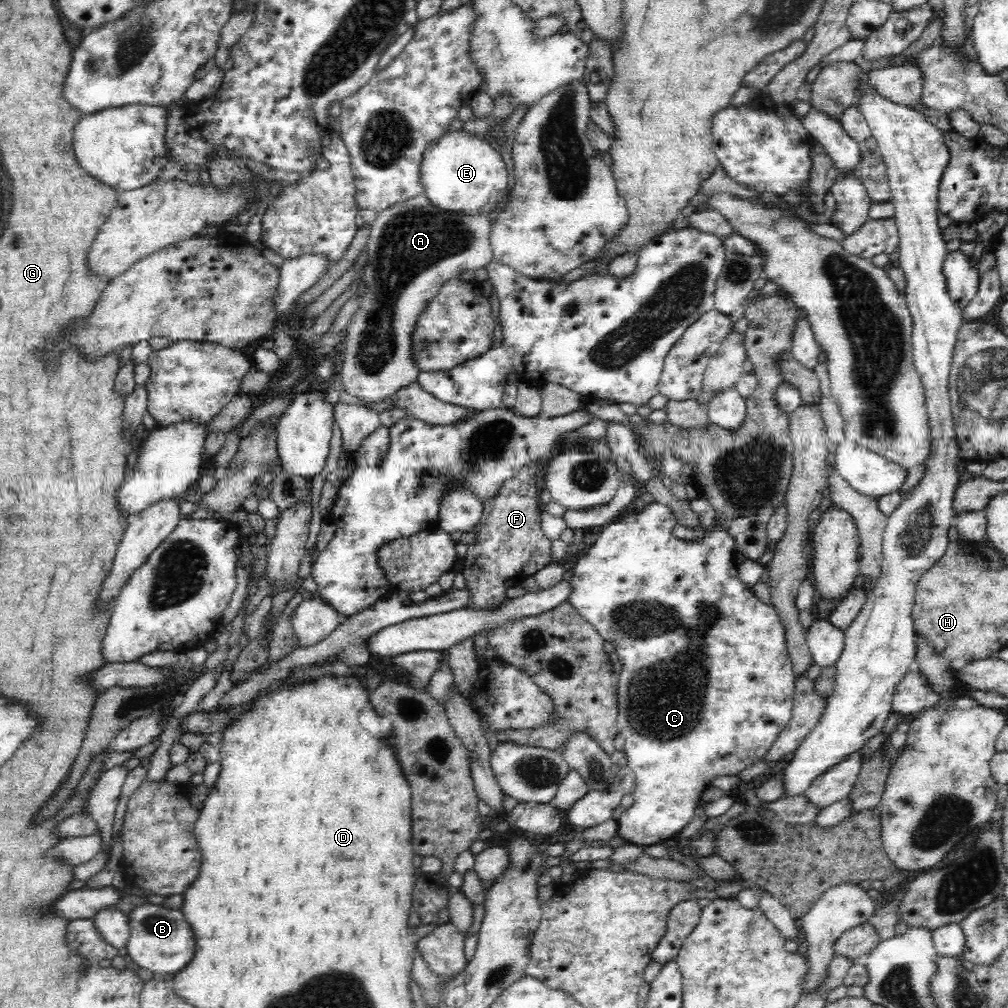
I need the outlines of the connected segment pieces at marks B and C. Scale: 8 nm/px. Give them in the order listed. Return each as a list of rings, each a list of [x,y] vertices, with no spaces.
[[[149,902],[140,904],[128,914],[130,934],[125,944],[131,960],[139,968],[150,970],[155,976],[175,974],[184,968],[194,954],[194,934],[184,920],[181,910],[155,905]]]
[[[650,503],[648,506],[642,510],[642,512],[634,512],[634,514],[628,514],[626,518],[618,520],[618,522],[612,521],[608,526],[604,525],[600,529],[600,535],[598,540],[592,545],[586,548],[586,554],[579,557],[576,565],[567,574],[566,581],[570,583],[570,596],[566,598],[566,602],[570,603],[572,607],[582,615],[582,618],[586,619],[595,629],[598,631],[598,634],[608,643],[612,643],[618,659],[622,662],[622,670],[620,670],[620,678],[618,678],[618,689],[617,689],[617,700],[618,700],[618,715],[617,715],[617,726],[619,728],[620,734],[623,735],[625,739],[625,746],[623,749],[624,754],[626,755],[627,765],[633,770],[635,778],[635,789],[632,792],[633,803],[630,808],[626,808],[617,822],[617,836],[623,838],[625,842],[630,842],[632,844],[638,844],[640,846],[652,846],[653,844],[658,844],[660,842],[665,842],[667,839],[670,839],[676,832],[681,832],[689,822],[694,818],[696,814],[696,809],[698,808],[698,802],[701,800],[703,792],[706,790],[707,786],[711,785],[711,782],[718,778],[718,776],[736,776],[742,772],[748,766],[752,766],[755,762],[765,759],[766,754],[772,748],[774,742],[779,738],[780,732],[784,730],[791,720],[791,713],[793,710],[793,693],[795,690],[795,680],[793,664],[791,664],[791,659],[789,658],[789,652],[787,652],[786,644],[786,635],[785,628],[783,624],[779,622],[778,611],[773,605],[768,605],[758,599],[756,595],[752,592],[751,588],[748,588],[738,576],[738,570],[736,570],[736,562],[734,562],[734,539],[730,537],[729,532],[722,532],[718,528],[722,526],[716,526],[716,532],[712,534],[706,534],[702,540],[698,542],[684,542],[680,538],[676,538],[672,531],[674,527],[679,524],[676,515],[668,508],[668,506],[660,503]]]

